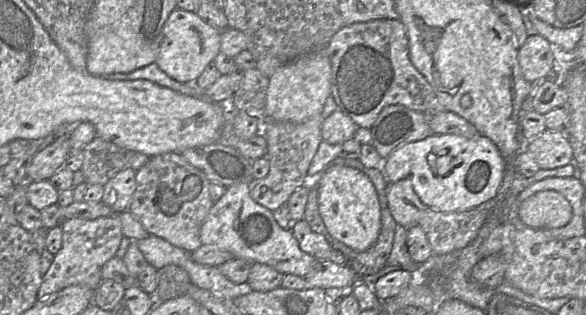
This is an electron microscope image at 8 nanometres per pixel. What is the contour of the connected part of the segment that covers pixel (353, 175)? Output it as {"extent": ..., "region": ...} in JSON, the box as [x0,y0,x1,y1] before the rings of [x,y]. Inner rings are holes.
{"extent":[318,165,381,251],"region":[[[334,165],[324,168],[318,180],[318,209],[330,236],[356,251],[365,251],[381,230],[381,208],[374,185],[361,171]]]}

